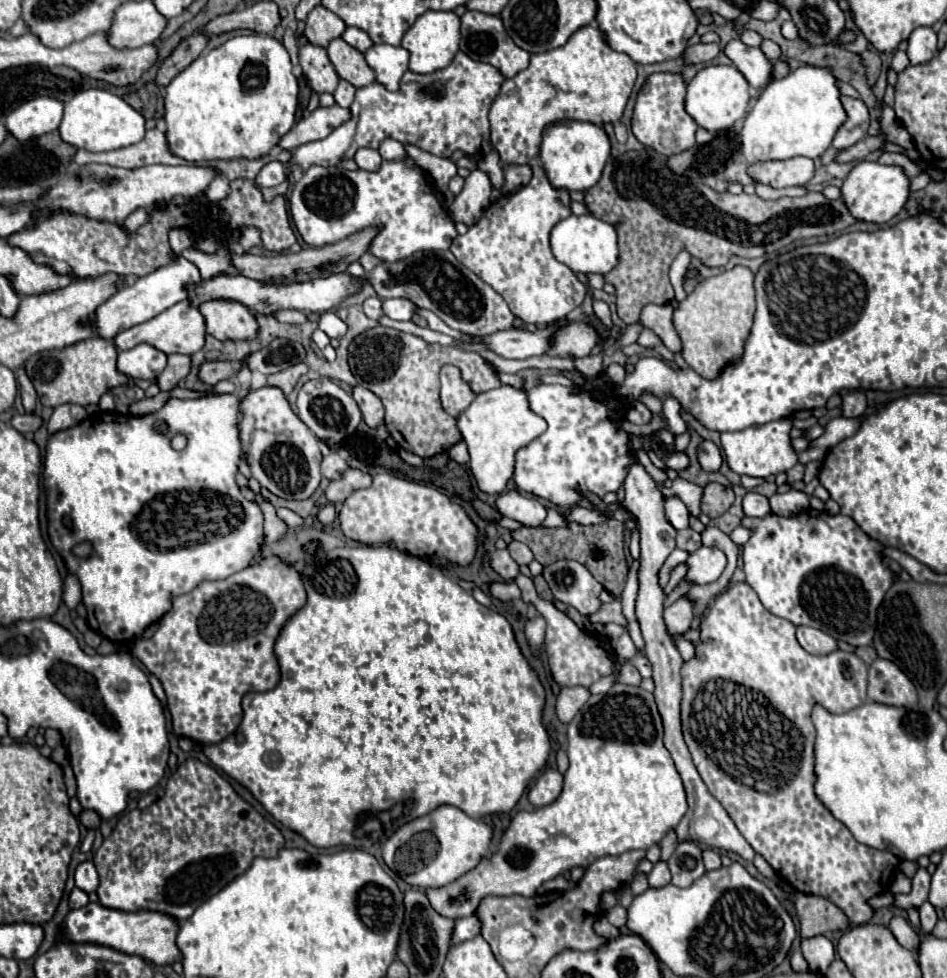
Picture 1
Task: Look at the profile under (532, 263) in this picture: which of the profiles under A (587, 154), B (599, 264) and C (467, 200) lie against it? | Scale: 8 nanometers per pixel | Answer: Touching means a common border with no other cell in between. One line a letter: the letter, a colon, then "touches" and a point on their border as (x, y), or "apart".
A: touches (549, 179)
B: touches (551, 248)
C: touches (480, 215)

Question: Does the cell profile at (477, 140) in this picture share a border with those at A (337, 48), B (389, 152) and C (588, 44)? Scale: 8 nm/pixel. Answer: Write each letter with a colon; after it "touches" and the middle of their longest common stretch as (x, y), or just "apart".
A: touches (365, 85)
B: touches (393, 139)
C: touches (488, 117)

